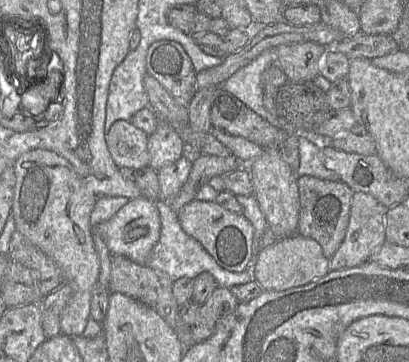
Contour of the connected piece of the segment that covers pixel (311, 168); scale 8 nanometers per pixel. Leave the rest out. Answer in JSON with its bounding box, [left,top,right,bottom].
[295,136,340,181]

